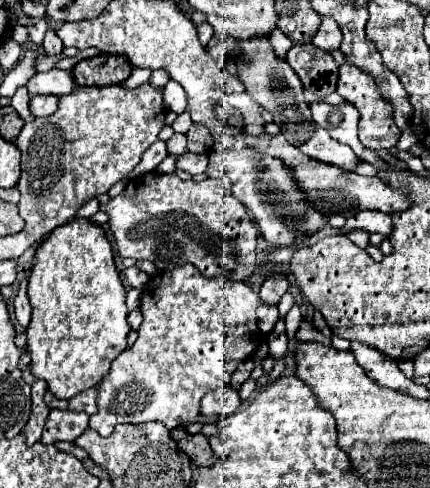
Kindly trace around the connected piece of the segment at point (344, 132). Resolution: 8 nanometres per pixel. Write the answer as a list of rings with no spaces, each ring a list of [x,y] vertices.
[[[344,102],[344,104],[340,104],[340,106],[330,106],[330,104],[316,104],[316,106],[310,106],[312,108],[312,118],[314,118],[314,122],[318,124],[318,126],[322,126],[322,128],[326,128],[328,130],[328,134],[334,138],[334,140],[338,140],[340,144],[348,144],[356,154],[360,154],[360,158],[362,158],[362,154],[366,152],[366,148],[362,146],[362,142],[358,140],[358,120],[360,120],[360,112],[356,110],[356,106],[354,104],[348,104],[348,102]]]

